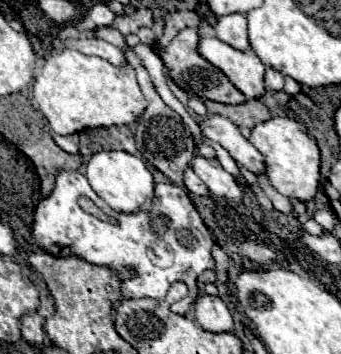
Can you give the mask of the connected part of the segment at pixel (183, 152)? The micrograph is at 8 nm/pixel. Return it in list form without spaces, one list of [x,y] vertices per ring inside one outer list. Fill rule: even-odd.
[[[97,26],[97,28],[93,30],[93,36],[95,36],[95,38],[101,38],[101,40],[107,40],[107,42],[119,46],[121,50],[125,50],[127,62],[129,62],[129,66],[135,70],[137,82],[139,82],[139,86],[141,86],[141,92],[143,92],[143,96],[145,96],[145,100],[147,100],[147,104],[149,104],[149,106],[145,108],[145,112],[141,114],[141,118],[137,120],[137,130],[135,130],[137,150],[143,154],[143,158],[145,158],[151,166],[155,166],[155,168],[157,168],[159,172],[163,172],[173,184],[181,186],[181,188],[187,192],[187,188],[185,188],[185,184],[183,184],[183,172],[185,172],[185,168],[191,164],[191,160],[195,158],[195,144],[193,144],[191,130],[183,124],[181,116],[179,116],[177,112],[173,112],[173,110],[161,100],[161,96],[157,94],[157,90],[155,90],[153,82],[151,82],[151,78],[149,78],[145,66],[141,64],[139,56],[127,46],[123,34],[121,34],[115,26]]]

